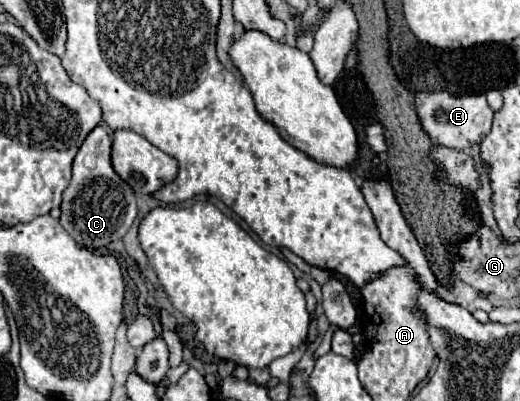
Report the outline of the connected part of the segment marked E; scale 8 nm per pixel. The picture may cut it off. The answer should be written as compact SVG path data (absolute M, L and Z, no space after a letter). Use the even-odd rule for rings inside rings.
M420 91L414 99L416 113L420 117L422 129L438 145L450 149L466 149L480 143L492 127L492 109L486 103L484 95L452 95L448 91Z

